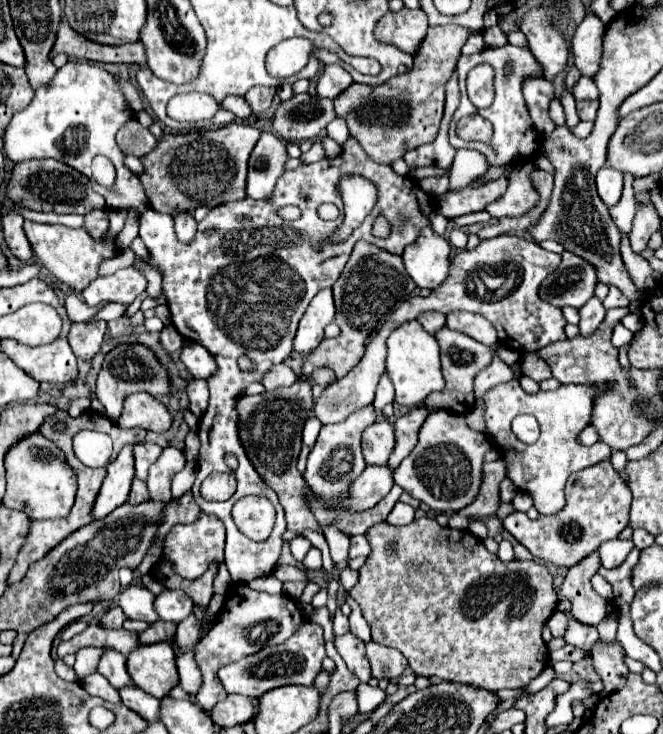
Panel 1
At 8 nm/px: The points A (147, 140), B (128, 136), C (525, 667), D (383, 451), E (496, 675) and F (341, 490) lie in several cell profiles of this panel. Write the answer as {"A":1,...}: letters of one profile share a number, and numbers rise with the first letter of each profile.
{"A":1,"B":1,"C":2,"D":3,"E":2,"F":4}

